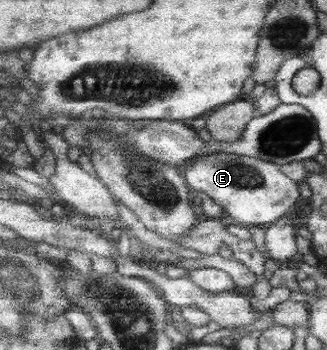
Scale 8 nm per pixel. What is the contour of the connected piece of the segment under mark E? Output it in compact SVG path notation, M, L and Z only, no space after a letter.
M233 153L203 155L187 161L181 173L192 191L209 195L222 207L227 219L243 227L273 226L301 200L297 183L281 173L280 166L257 157Z

